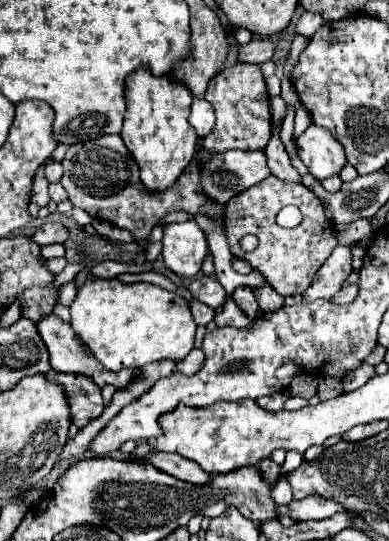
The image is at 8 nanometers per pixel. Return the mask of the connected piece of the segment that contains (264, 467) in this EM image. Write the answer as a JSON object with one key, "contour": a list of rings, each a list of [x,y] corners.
{"contour":[[[262,459],[262,463],[258,463],[258,469],[264,473],[268,483],[276,483],[280,477],[280,465],[276,465],[272,459]]]}

